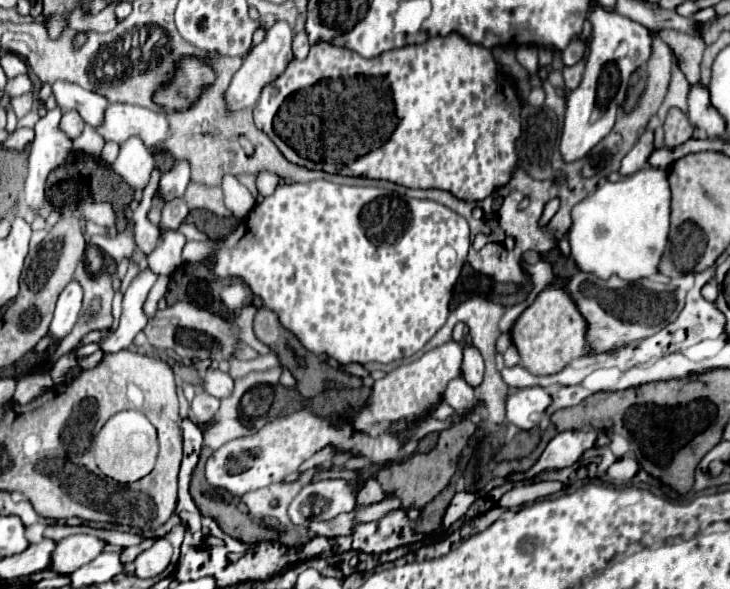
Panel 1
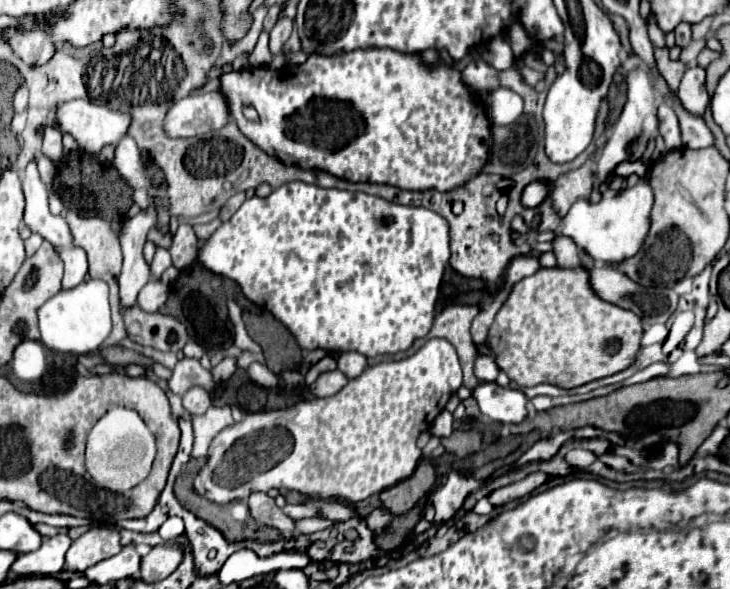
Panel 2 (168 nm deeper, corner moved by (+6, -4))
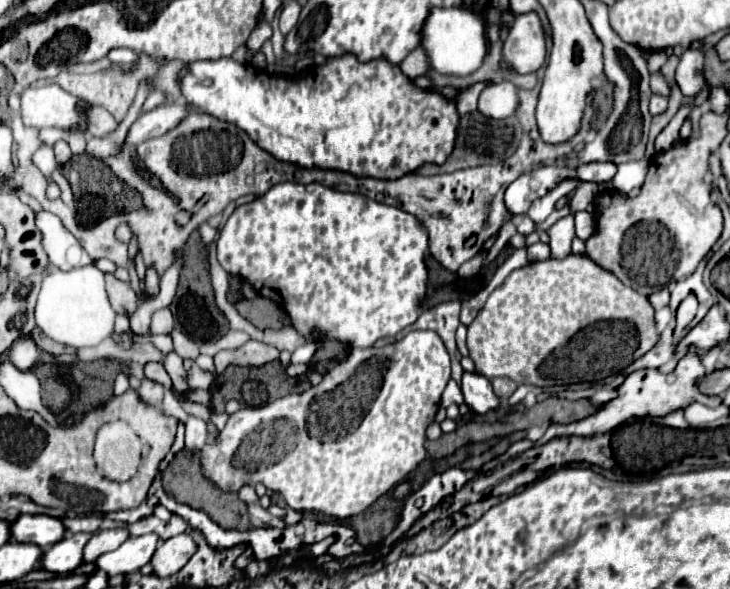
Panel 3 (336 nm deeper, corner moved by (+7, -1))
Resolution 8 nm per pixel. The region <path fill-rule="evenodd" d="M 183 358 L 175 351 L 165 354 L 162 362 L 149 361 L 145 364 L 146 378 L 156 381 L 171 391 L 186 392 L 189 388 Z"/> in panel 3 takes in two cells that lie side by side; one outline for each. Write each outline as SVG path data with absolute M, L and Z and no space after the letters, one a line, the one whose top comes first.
M172 351L164 355L162 365L166 369L168 376L171 377L174 391L186 392L189 384L186 378L187 373L184 370L183 358L175 351Z
M149 361L145 364L145 376L146 378L156 381L163 385L163 388L167 388L174 391L171 377L168 376L166 369L164 369L162 362Z

